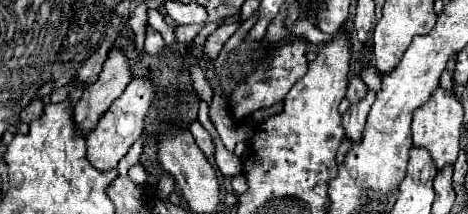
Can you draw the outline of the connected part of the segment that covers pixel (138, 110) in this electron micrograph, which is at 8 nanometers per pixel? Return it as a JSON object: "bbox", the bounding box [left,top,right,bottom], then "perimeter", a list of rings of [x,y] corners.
{"bbox":[85,78,153,170],"perimeter":[[[133,78],[125,92],[111,104],[111,108],[103,114],[97,128],[85,138],[87,144],[87,160],[97,170],[115,170],[119,160],[127,154],[131,144],[143,134],[143,118],[153,102],[153,82],[147,78]]]}

